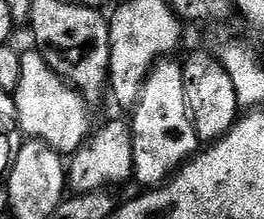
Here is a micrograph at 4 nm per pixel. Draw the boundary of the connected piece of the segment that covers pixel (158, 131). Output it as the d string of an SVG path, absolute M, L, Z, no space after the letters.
M166 57L150 69L137 102L131 108L133 119L128 120L133 138L133 179L141 182L145 189L168 183L199 151L195 125L187 109L185 69L175 60Z

